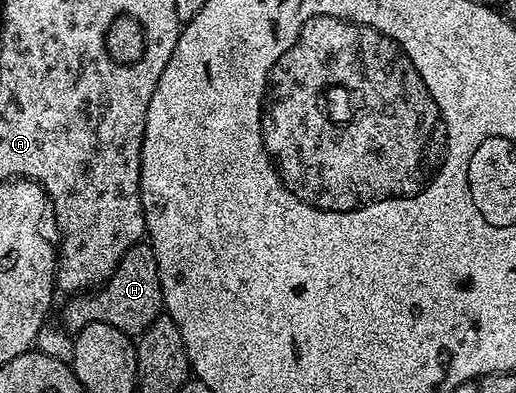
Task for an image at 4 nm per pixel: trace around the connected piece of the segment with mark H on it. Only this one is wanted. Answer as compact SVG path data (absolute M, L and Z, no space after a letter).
M141 243L130 247L103 285L69 296L65 301L68 302L64 305L62 325L73 335L82 332L90 323L106 323L129 335L144 333L164 309L160 272L151 244Z

